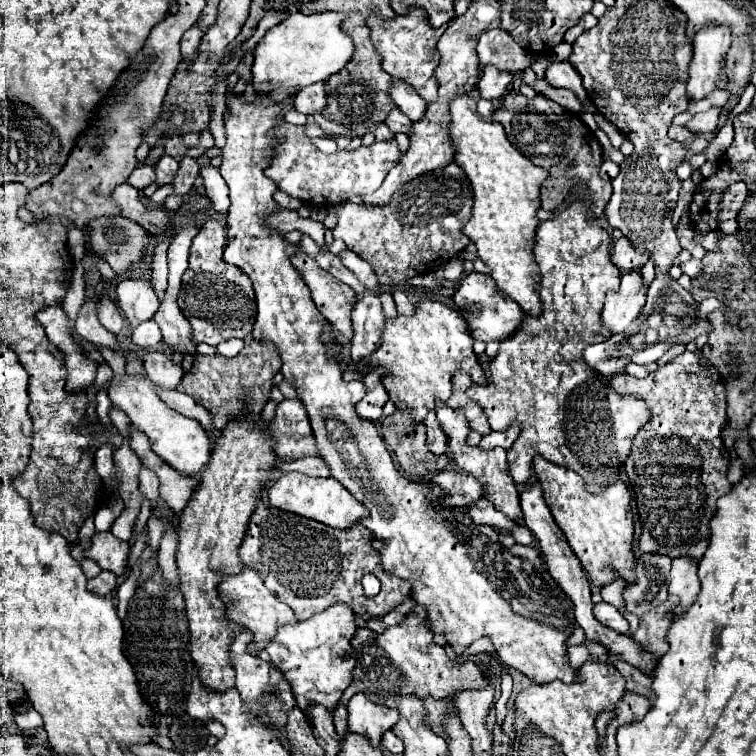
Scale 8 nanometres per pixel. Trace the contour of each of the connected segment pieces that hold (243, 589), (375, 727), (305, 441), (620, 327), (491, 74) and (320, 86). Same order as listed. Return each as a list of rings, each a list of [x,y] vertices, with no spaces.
[[[244,566],[242,572],[238,572],[238,574],[224,574],[222,582],[218,586],[218,594],[220,594],[222,602],[224,602],[224,606],[228,608],[226,616],[232,616],[232,620],[236,624],[248,628],[254,634],[254,642],[260,644],[252,654],[258,654],[258,650],[268,644],[268,640],[272,638],[272,634],[276,634],[276,628],[280,624],[296,622],[294,612],[286,604],[282,604],[274,594],[270,594],[266,590],[264,582],[260,580],[260,576],[248,566]]]
[[[354,694],[348,704],[348,718],[352,732],[360,732],[362,736],[368,736],[372,744],[380,746],[382,734],[390,730],[400,716],[388,706],[374,704],[364,694]]]
[[[282,400],[270,424],[272,444],[278,458],[296,460],[304,456],[318,456],[308,414],[300,400]]]
[[[640,272],[622,274],[620,290],[608,292],[600,322],[612,334],[624,332],[632,320],[636,320],[646,302],[646,288],[642,288]]]
[[[486,66],[478,82],[478,92],[484,100],[500,100],[508,92],[510,82],[512,82],[512,76],[508,72],[500,72],[498,68]]]
[[[318,82],[312,86],[306,86],[298,90],[294,96],[294,106],[302,114],[314,114],[320,112],[326,104],[326,82]]]

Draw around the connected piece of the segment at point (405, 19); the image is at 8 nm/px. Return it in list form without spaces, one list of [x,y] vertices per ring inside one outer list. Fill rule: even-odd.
[[[408,8],[408,14],[406,14],[406,16],[394,16],[394,18],[382,18],[382,16],[378,16],[378,14],[370,14],[366,24],[368,24],[368,28],[372,30],[372,44],[374,44],[374,48],[378,50],[378,54],[382,56],[382,68],[384,68],[390,76],[396,76],[396,78],[408,82],[424,100],[428,100],[428,102],[436,100],[436,90],[438,90],[438,88],[436,88],[436,80],[432,78],[432,76],[434,76],[434,68],[436,68],[436,64],[438,64],[438,60],[440,60],[440,56],[438,56],[438,52],[436,52],[436,42],[438,42],[438,38],[444,34],[446,26],[442,26],[442,28],[432,28],[432,26],[428,24],[428,20],[424,20],[424,10],[422,10],[422,8]]]

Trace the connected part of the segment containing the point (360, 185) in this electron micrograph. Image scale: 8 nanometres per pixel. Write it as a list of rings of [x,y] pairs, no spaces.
[[[280,122],[268,132],[268,136],[274,140],[274,148],[270,166],[264,170],[264,174],[276,182],[278,190],[302,200],[308,206],[328,208],[346,202],[354,194],[374,192],[400,158],[396,138],[374,142],[372,146],[360,146],[358,150],[342,148],[332,154],[324,154],[312,144],[312,138],[306,136],[306,124],[296,126],[290,122]]]

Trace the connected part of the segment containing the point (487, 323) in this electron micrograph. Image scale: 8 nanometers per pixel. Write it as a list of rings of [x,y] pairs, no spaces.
[[[480,272],[464,276],[460,288],[454,294],[454,304],[458,306],[462,318],[468,322],[472,338],[478,338],[482,342],[502,340],[508,332],[512,332],[512,328],[516,328],[516,324],[520,324],[520,316],[524,316],[520,306],[512,302],[506,294],[502,294],[490,276]]]

